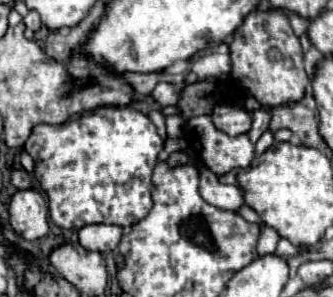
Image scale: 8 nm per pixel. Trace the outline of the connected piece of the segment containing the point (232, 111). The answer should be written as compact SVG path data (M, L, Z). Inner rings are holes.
M217 105L213 109L213 125L231 135L231 137L237 137L237 135L243 135L243 133L249 133L251 129L251 117L247 111L243 109L237 109L237 107L231 107L231 105Z

